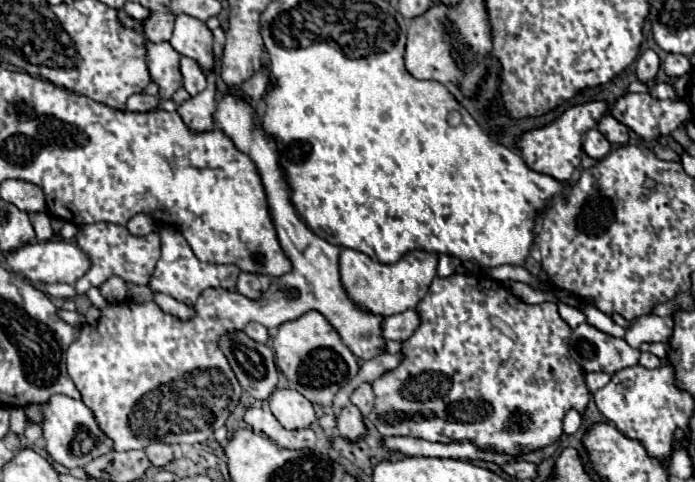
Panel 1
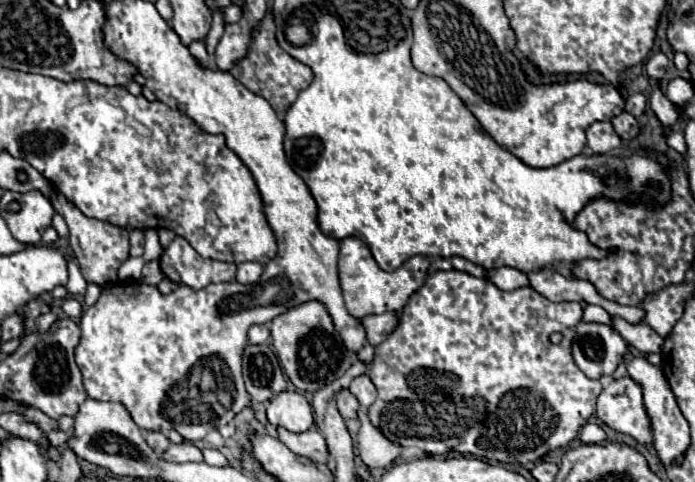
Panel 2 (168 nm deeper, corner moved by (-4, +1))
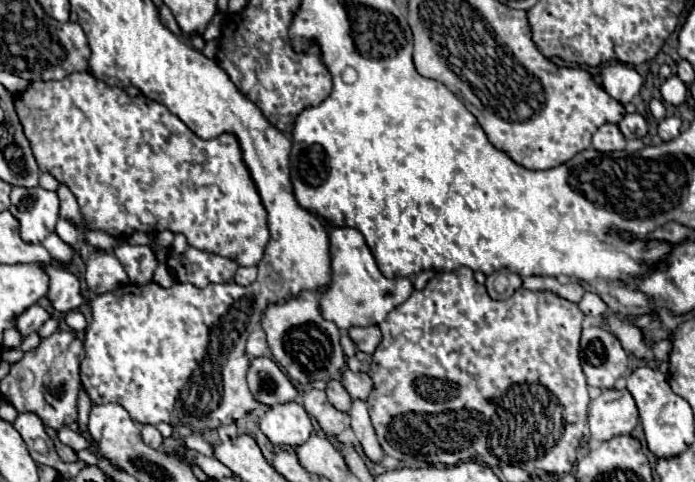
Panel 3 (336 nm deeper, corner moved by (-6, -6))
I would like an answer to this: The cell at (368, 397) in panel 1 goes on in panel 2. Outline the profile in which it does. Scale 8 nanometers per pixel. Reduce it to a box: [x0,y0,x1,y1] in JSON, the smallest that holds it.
[350,374,376,408]

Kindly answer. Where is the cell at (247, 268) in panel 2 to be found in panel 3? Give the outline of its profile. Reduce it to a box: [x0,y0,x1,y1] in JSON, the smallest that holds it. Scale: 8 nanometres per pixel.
[234,267,256,285]

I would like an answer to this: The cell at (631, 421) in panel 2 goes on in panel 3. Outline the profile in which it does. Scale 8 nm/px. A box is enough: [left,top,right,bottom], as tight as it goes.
[590,391,638,441]

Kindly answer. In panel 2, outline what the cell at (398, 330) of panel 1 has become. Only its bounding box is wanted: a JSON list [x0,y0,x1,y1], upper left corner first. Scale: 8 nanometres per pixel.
[360,312,396,346]

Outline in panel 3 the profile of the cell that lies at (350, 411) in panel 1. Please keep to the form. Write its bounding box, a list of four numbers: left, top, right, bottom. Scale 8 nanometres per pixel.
[326,381,352,413]

